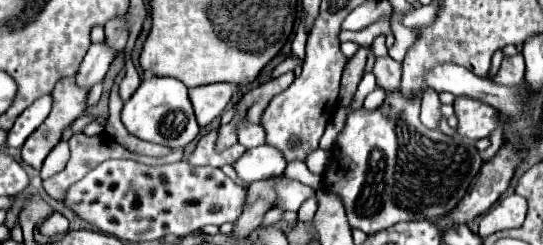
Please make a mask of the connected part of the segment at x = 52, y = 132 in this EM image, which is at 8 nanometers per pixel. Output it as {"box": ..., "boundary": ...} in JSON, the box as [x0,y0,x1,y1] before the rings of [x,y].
{"box":[22,76,90,168],"boundary":[[[76,76],[56,82],[52,90],[52,110],[48,118],[28,136],[22,146],[22,160],[26,164],[34,168],[42,166],[50,150],[62,140],[62,132],[72,126],[78,116],[84,114],[88,92],[90,90],[76,84]]]}

